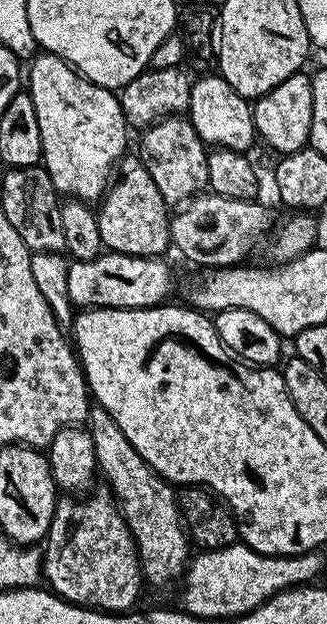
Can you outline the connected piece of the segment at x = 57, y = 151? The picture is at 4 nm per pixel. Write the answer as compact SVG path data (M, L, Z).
M38 54L33 57L32 63L28 91L32 106L36 106L36 122L40 122L41 163L63 197L83 202L101 201L107 195L114 163L126 152L128 125L122 113L121 99L111 89L101 88L75 72L59 56Z

